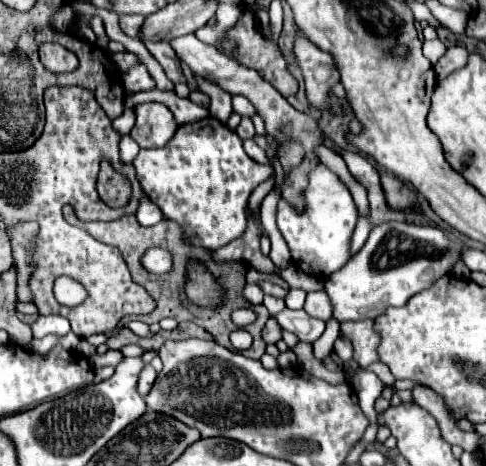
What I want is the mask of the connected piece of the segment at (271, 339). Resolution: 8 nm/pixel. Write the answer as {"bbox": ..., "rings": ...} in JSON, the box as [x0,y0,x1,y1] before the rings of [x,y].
{"bbox":[263,319,281,343],"rings":[[[269,319],[263,329],[263,341],[265,343],[277,343],[281,339],[281,327],[275,323],[275,319]]]}

